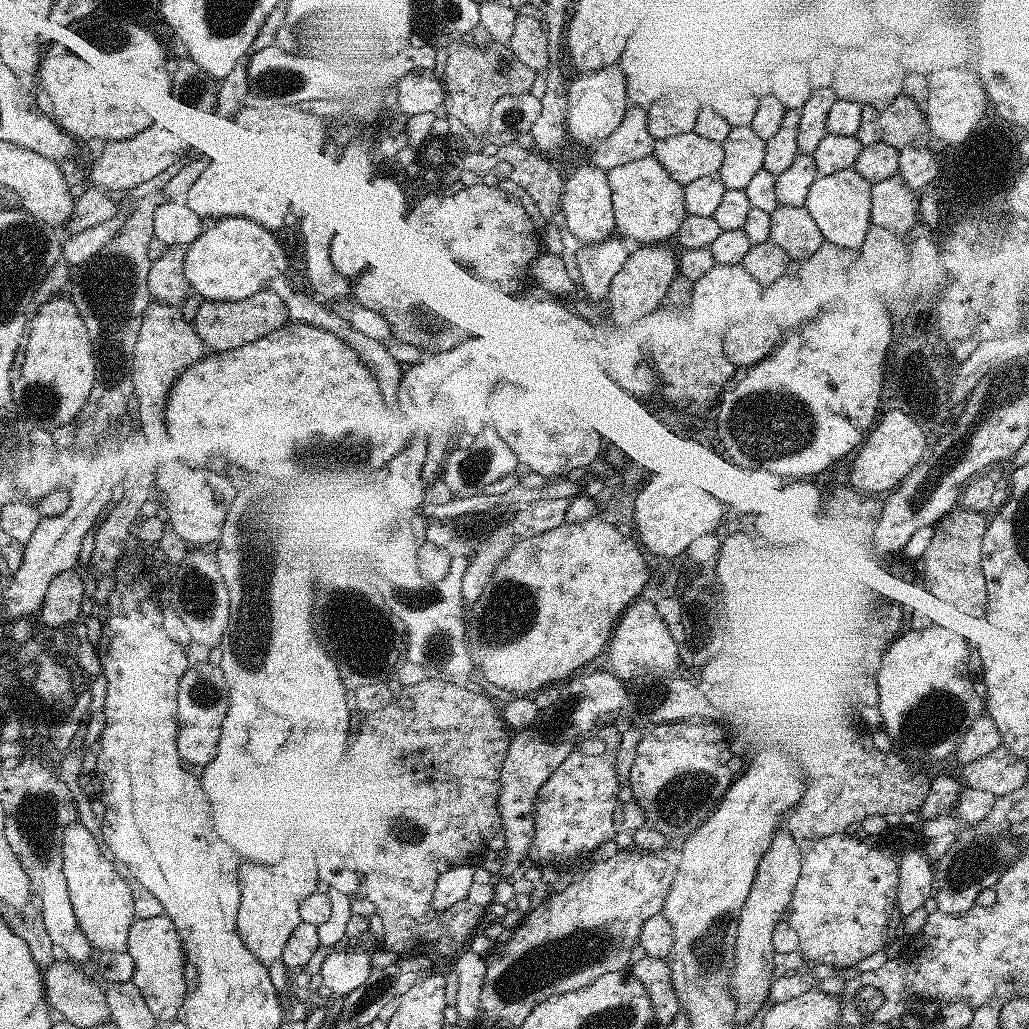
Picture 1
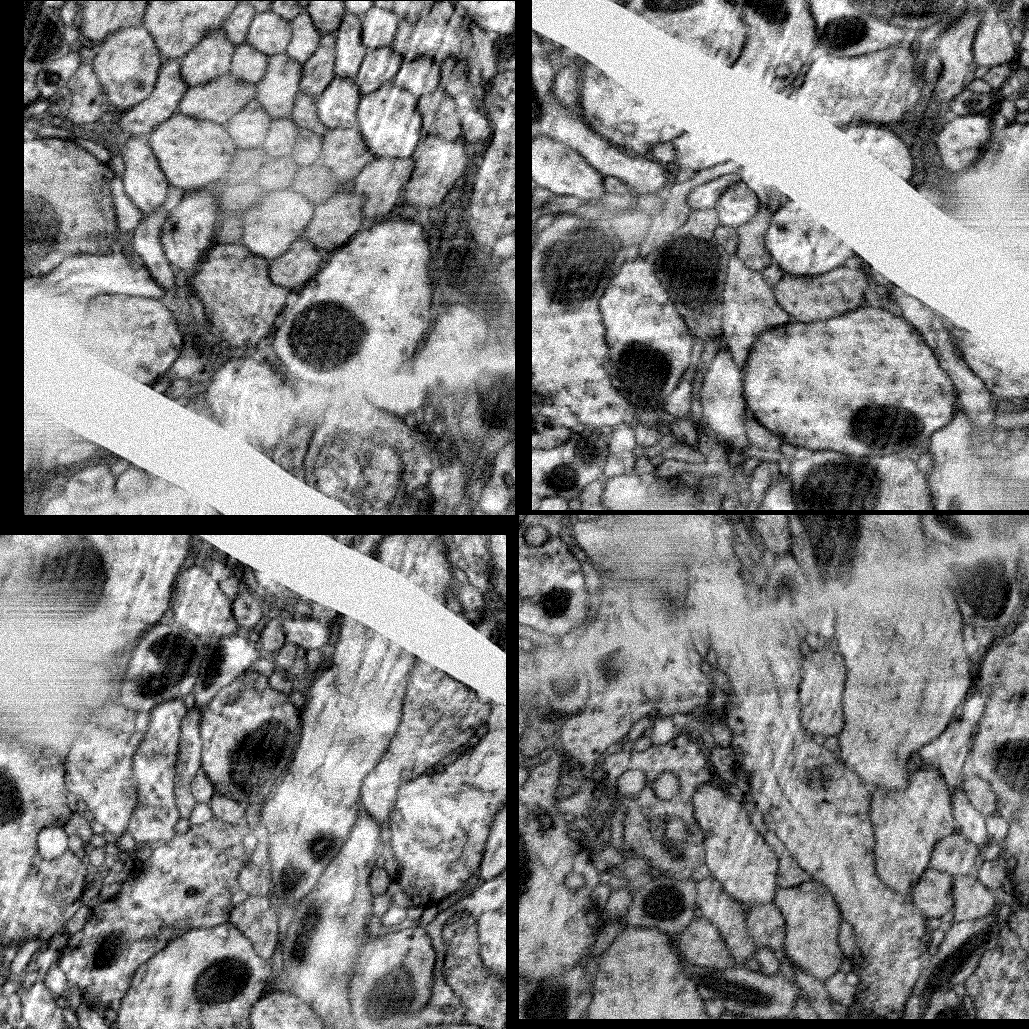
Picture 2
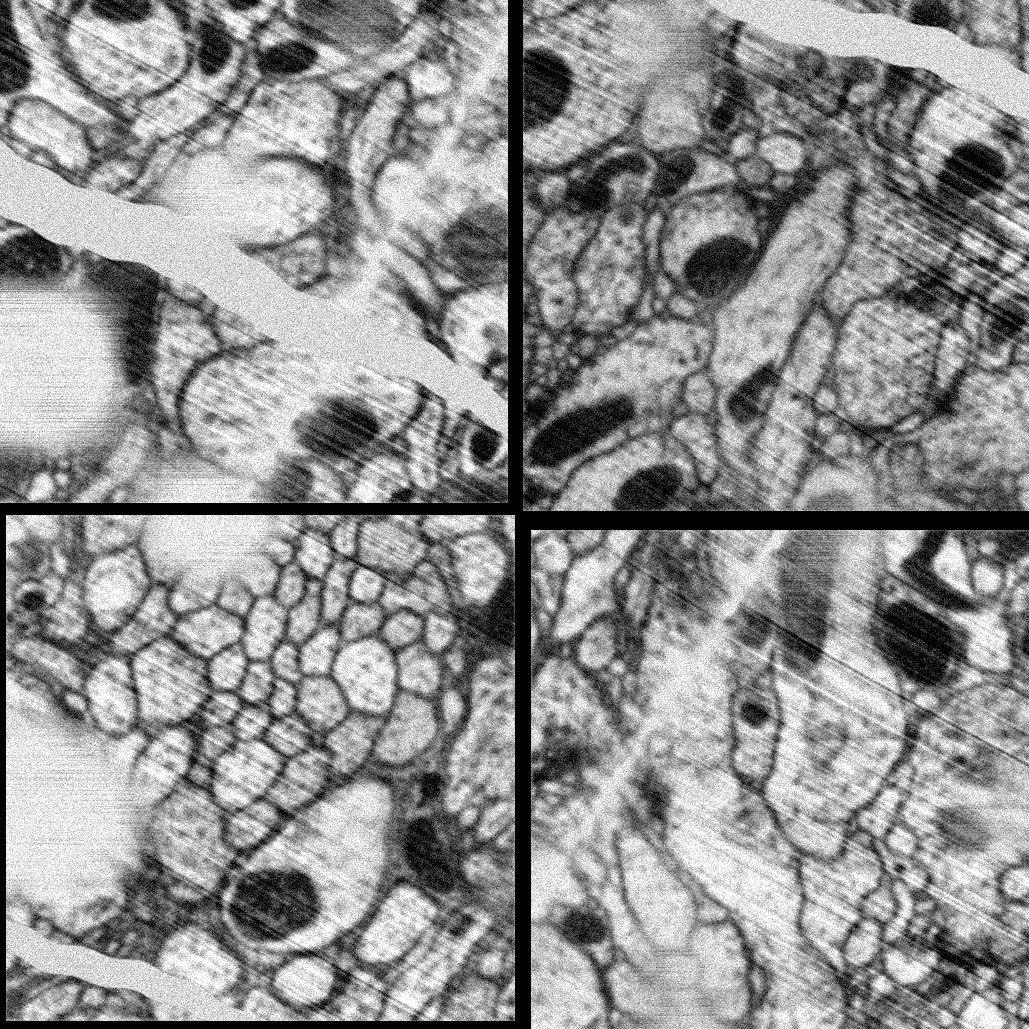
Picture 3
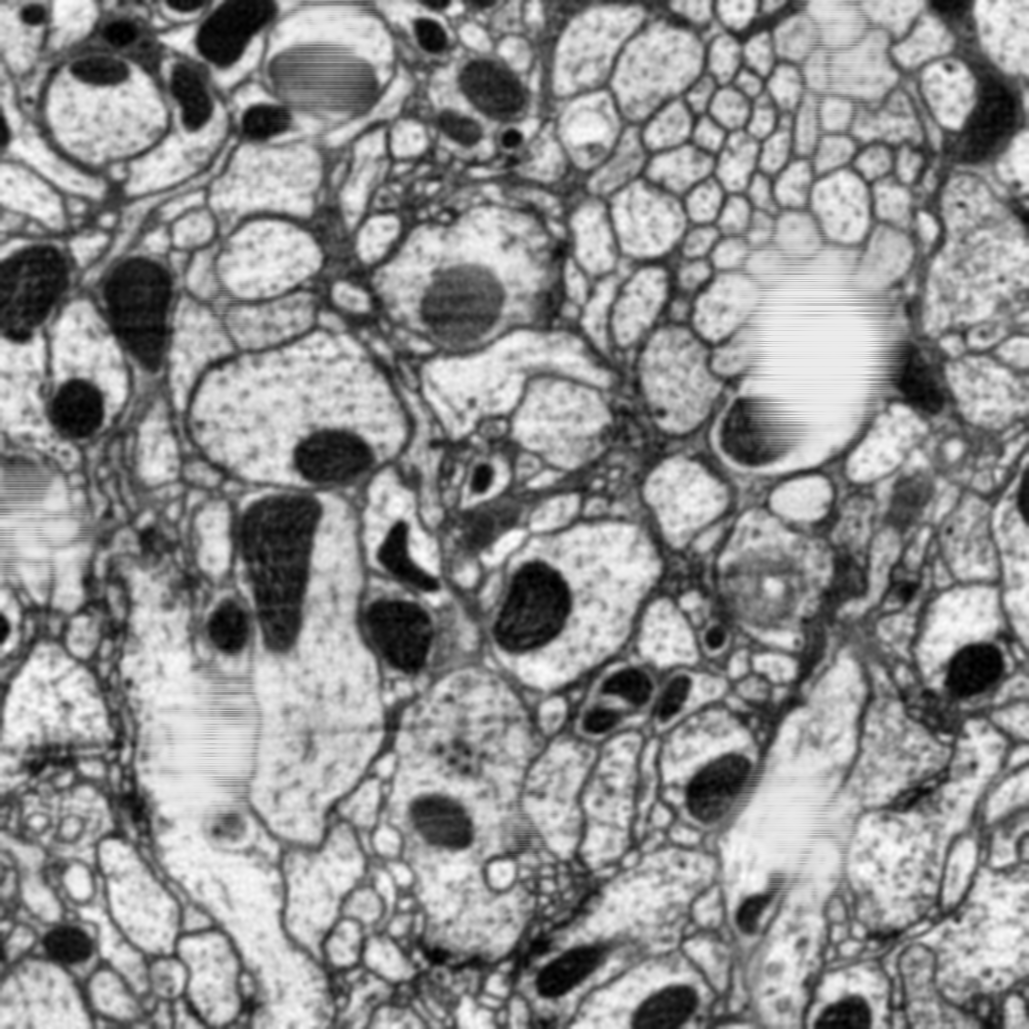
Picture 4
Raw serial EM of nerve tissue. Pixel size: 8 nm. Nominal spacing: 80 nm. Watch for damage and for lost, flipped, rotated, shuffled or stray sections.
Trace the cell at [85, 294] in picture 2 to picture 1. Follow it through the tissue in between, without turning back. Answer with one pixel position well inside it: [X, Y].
[466, 374]

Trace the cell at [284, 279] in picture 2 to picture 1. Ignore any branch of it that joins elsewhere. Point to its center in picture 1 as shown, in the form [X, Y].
[747, 346]

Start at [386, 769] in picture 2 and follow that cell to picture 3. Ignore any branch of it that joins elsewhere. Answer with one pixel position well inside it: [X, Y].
[890, 243]

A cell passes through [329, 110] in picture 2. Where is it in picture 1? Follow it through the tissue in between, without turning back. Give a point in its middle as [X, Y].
[794, 187]

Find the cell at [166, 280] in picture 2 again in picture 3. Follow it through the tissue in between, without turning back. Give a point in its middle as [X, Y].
[121, 754]

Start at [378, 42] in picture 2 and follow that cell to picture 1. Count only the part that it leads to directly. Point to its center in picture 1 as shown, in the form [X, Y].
[846, 118]

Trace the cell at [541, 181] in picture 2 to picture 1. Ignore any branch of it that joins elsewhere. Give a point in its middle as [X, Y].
[42, 186]

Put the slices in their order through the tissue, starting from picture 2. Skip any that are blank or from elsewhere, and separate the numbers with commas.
2, 4, 3, 1

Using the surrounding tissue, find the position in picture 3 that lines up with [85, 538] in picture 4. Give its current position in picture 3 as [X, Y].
[604, 548]

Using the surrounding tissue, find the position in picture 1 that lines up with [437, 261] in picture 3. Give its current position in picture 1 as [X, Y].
[387, 337]

